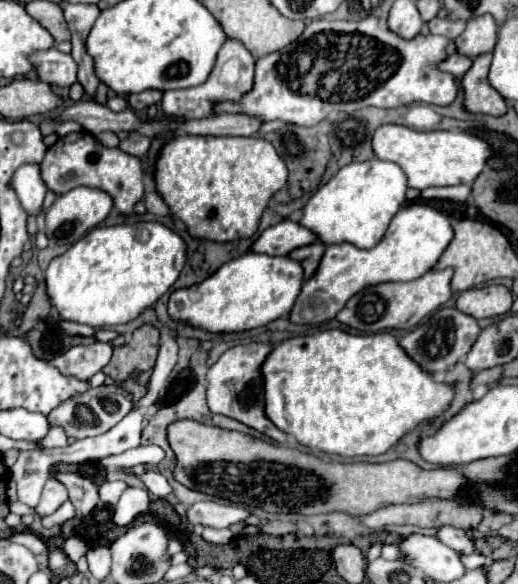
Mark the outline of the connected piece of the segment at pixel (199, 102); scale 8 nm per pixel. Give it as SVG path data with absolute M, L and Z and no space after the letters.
M226 40L224 46L218 52L214 70L210 72L208 80L194 88L184 90L166 90L162 98L162 108L168 116L174 118L206 118L212 114L212 104L220 100L238 100L248 88L252 88L252 76L254 76L254 58L252 54L238 42L238 40Z

